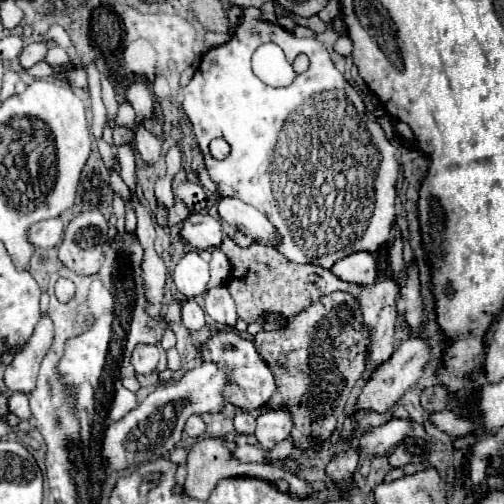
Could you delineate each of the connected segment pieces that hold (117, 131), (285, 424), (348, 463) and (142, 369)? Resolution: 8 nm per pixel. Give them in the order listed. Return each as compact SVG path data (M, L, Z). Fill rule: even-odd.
M121 125L113 127L113 145L115 147L121 147L121 145L131 145L133 147L133 139L135 139L133 129L121 127Z
M289 407L269 409L257 417L255 437L265 449L273 449L279 441L287 439L293 429L293 419Z
M351 449L351 451L345 453L345 455L337 455L337 457L327 465L327 475L329 475L333 481L337 481L337 483L347 481L347 479L357 471L357 459L359 459L359 455L357 455L355 449Z
M139 345L133 351L131 363L135 367L135 373L139 373L139 375L151 375L153 371L157 371L159 349L155 345Z

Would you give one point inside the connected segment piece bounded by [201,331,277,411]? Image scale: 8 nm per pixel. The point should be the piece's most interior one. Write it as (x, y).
(253, 385)

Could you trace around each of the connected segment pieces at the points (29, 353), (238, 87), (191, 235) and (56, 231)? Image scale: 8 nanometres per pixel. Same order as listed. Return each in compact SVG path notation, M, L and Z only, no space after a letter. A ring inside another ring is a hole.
M45 313L37 323L35 333L31 335L27 347L23 347L23 351L5 369L3 381L7 389L21 393L31 393L35 389L41 361L47 355L51 343L53 343L53 323Z
M249 7L245 9L245 15L243 15L243 21L241 25L235 29L235 35L219 45L219 47L213 47L209 49L201 63L199 63L199 69L195 71L193 79L189 81L187 87L181 89L183 93L183 111L185 115L189 117L191 125L193 125L193 131L195 131L195 139L199 143L199 149L205 157L205 165L207 165L207 171L209 171L209 177L211 181L217 185L219 189L219 195L221 197L237 197L249 205L253 205L255 209L263 211L271 223L275 223L275 227L279 227L279 233L283 235L283 243L279 243L277 251L283 253L287 259L291 259L293 263L311 263L311 265L321 265L321 267L331 267L335 261L343 259L345 255L351 255L355 251L377 251L381 245L385 245L389 239L391 239L391 227L393 227L393 221L395 221L395 183L400 175L399 169L399 149L393 147L385 135L383 135L383 129L377 121L373 119L367 119L363 117L363 111L365 111L365 105L363 105L363 99L359 97L359 93L345 81L345 77L335 69L325 45L319 41L319 39L297 39L293 37L291 33L287 33L283 27L279 25L273 25L273 23L265 23L261 21L261 11L255 9L255 7ZM263 43L277 43L281 45L281 49L285 51L287 55L287 61L293 63L293 57L299 55L299 53L305 53L309 57L309 69L307 69L307 75L303 73L303 79L295 79L293 85L289 87L281 87L281 89L273 89L269 85L265 85L263 81L259 81L255 77L255 73L251 73L251 55L255 53L255 49ZM329 81L331 81L331 103L295 103L297 99L329 99L329 95L323 95L323 91L329 91ZM215 137L221 137L225 139L229 145L231 145L231 155L223 161L215 161L211 155L209 155L209 141L215 139Z
M197 213L197 215L189 215L187 221L183 221L179 235L193 247L197 249L207 249L211 247L219 247L223 243L223 239L227 237L227 233L223 231L223 225L219 219L211 217L209 213Z
M61 217L39 221L35 223L35 227L31 227L29 235L31 235L31 243L35 243L37 247L45 247L45 249L55 247L61 243L63 237L63 221Z

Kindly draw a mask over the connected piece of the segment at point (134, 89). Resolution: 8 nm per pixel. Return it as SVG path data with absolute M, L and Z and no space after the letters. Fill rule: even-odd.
M131 81L125 87L125 99L135 109L137 123L153 117L155 97L153 97L153 91L151 91L151 87L149 87L147 81Z

